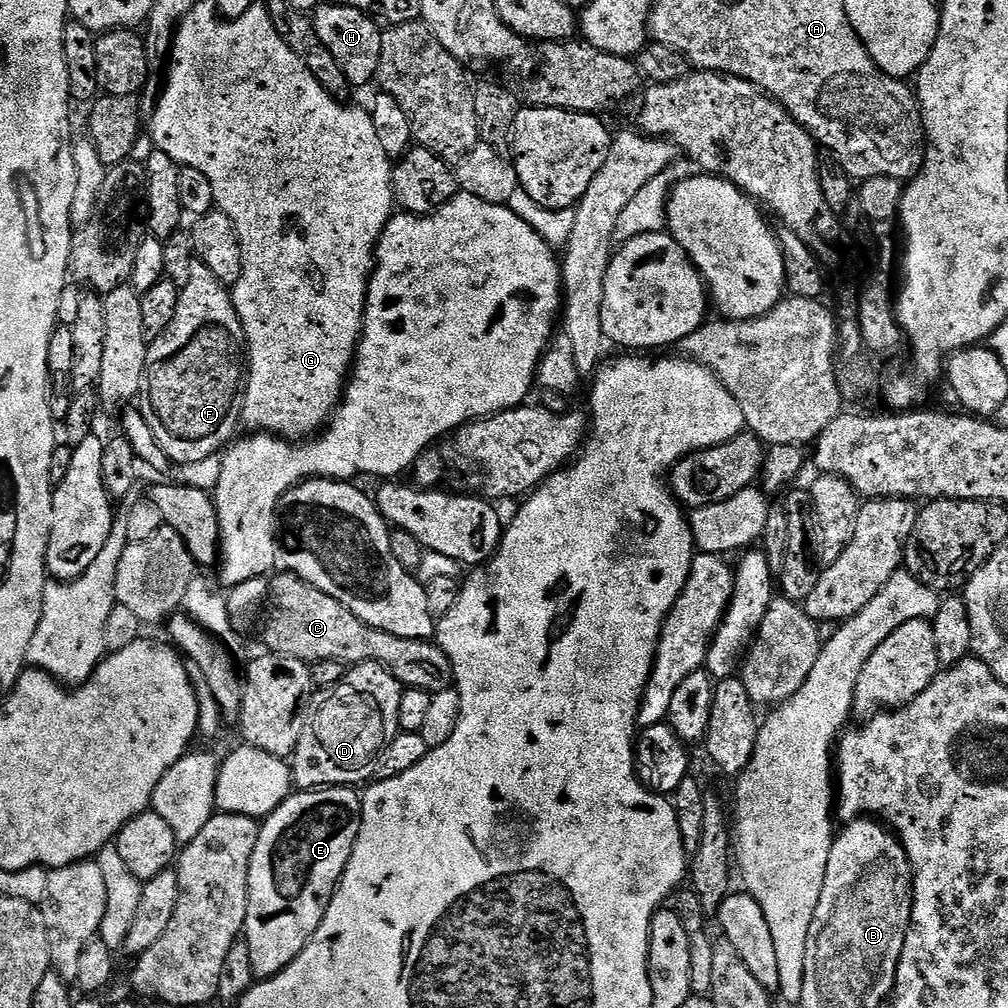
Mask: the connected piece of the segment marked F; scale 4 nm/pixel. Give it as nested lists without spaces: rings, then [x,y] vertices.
[[[198,262],[192,267],[190,282],[180,289],[178,311],[170,326],[166,326],[166,330],[162,330],[162,334],[149,343],[148,369],[144,372],[142,411],[150,430],[154,430],[158,446],[162,446],[173,465],[202,462],[202,458],[215,456],[237,435],[236,427],[239,429],[242,424],[242,389],[245,384],[244,327],[234,310],[231,291],[218,282],[214,274],[210,274],[206,265]]]

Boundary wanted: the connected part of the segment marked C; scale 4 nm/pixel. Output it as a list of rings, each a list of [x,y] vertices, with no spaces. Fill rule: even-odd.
[[[291,572],[273,575],[268,589],[266,615],[262,620],[264,644],[268,652],[305,660],[308,665],[317,660],[337,660],[340,664],[371,664],[379,662],[388,668],[405,688],[421,688],[436,693],[453,687],[452,663],[448,655],[432,640],[398,638],[378,630],[358,618],[342,602],[322,594]]]

